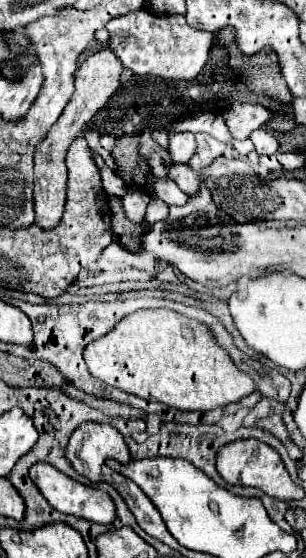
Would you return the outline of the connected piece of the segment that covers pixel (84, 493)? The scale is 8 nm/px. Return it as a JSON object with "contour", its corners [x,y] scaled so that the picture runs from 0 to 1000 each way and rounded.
{"contour":[[[127,828],[127,832],[101,835],[95,839],[95,857],[114,864],[127,882],[147,889],[147,896],[186,918],[232,921],[232,925],[252,925],[252,928],[271,928],[271,932],[291,932],[291,935],[317,935],[317,939],[363,939],[376,932],[376,903],[337,878],[271,871],[271,867],[232,860],[225,853],[212,853],[206,846],[193,846],[186,839],[173,839],[167,832]]]}

